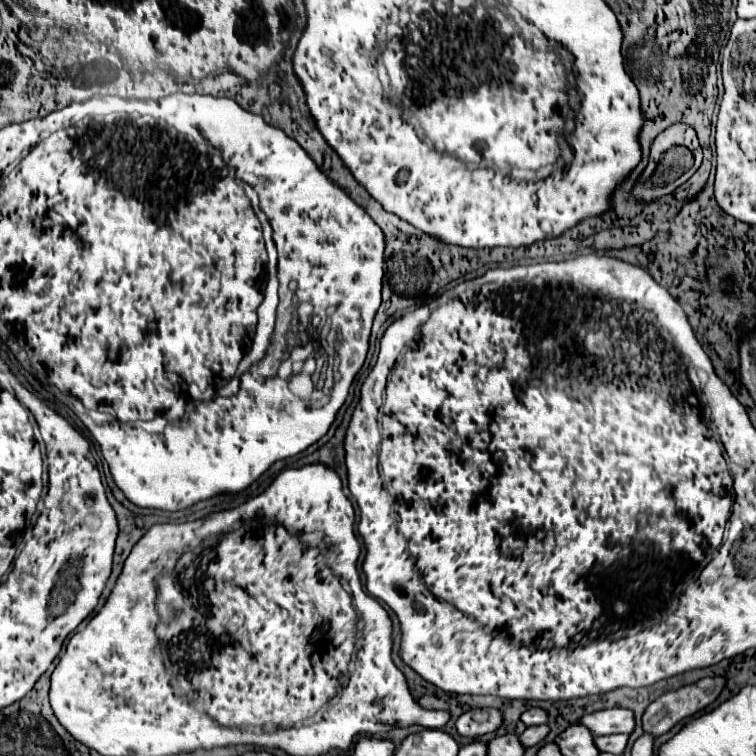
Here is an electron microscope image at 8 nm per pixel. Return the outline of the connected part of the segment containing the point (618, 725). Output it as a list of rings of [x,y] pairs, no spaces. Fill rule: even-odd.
[[[608,708],[586,714],[578,720],[580,726],[586,726],[594,736],[608,736],[608,734],[630,734],[634,730],[634,712],[626,708]]]

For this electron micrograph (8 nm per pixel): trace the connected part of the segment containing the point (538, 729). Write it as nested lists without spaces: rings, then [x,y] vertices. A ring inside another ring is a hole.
[[[544,724],[544,726],[530,726],[530,728],[526,728],[520,736],[518,736],[518,740],[520,740],[520,744],[524,746],[524,748],[530,748],[530,746],[536,746],[540,740],[544,740],[546,738],[546,734],[548,734],[548,726]]]

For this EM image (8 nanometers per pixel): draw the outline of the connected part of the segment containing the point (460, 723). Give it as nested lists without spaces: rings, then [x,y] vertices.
[[[482,708],[482,710],[468,710],[456,720],[456,730],[460,736],[476,738],[488,732],[494,732],[500,726],[500,712],[496,708]]]

